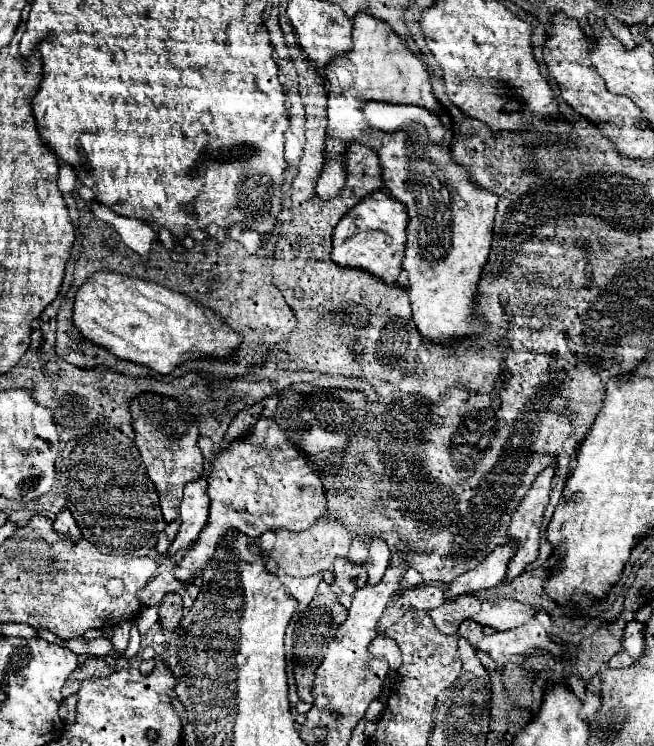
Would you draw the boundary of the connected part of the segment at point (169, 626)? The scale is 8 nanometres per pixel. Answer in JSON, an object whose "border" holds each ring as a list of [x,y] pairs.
{"border":[[[168,592],[160,606],[158,606],[158,614],[160,614],[160,624],[166,630],[176,630],[180,620],[182,620],[182,596],[178,592]]]}

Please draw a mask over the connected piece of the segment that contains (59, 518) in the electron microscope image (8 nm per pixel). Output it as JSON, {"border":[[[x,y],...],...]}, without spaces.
{"border":[[[62,508],[62,510],[56,514],[54,526],[56,526],[58,532],[70,534],[70,536],[74,536],[74,538],[76,538],[76,534],[80,534],[80,528],[76,526],[76,522],[74,522],[74,518],[72,518],[72,514],[70,514],[68,508]]]}

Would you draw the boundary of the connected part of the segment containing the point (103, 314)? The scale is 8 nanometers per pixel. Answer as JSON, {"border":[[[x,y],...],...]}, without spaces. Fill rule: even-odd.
{"border":[[[96,272],[80,286],[74,300],[72,318],[86,340],[110,350],[118,358],[144,364],[160,374],[170,374],[178,364],[190,360],[192,356],[228,356],[240,344],[240,334],[224,326],[224,322],[220,322],[218,314],[214,314],[212,310],[200,308],[184,294],[178,294],[164,286],[138,278],[126,278],[116,272]]]}

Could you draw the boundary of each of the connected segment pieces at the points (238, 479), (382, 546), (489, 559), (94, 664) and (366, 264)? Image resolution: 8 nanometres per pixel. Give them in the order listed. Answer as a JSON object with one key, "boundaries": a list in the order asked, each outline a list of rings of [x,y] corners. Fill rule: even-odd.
{"boundaries":[[[[260,418],[248,430],[246,436],[240,436],[232,440],[224,450],[218,450],[214,454],[214,462],[210,464],[210,470],[206,472],[206,480],[208,480],[208,496],[210,496],[210,518],[196,544],[186,552],[184,560],[178,564],[176,578],[180,580],[192,580],[200,570],[206,568],[206,562],[214,556],[218,540],[228,530],[240,530],[250,538],[260,538],[266,530],[276,530],[276,528],[288,528],[300,532],[312,526],[326,512],[326,494],[318,474],[314,474],[314,470],[306,464],[300,452],[292,448],[286,434],[272,418]]],[[[374,534],[370,540],[370,556],[366,562],[368,582],[380,582],[380,578],[384,576],[384,570],[388,568],[390,554],[392,554],[392,550],[390,550],[386,538],[382,534]]],[[[506,542],[496,546],[496,550],[492,550],[476,568],[460,574],[448,588],[446,588],[446,598],[452,600],[458,594],[470,594],[482,588],[492,588],[498,582],[502,582],[506,578],[508,572],[508,562],[514,554],[516,542]]],[[[89,654],[78,656],[78,667],[68,678],[68,682],[62,688],[62,696],[68,698],[70,694],[78,692],[82,680],[92,678],[92,676],[110,676],[116,668],[116,658],[114,656],[93,656]]],[[[376,190],[350,208],[334,228],[332,234],[332,260],[340,266],[364,268],[384,282],[394,284],[402,270],[402,256],[406,246],[408,212],[402,202],[396,202],[388,192]]]]}

